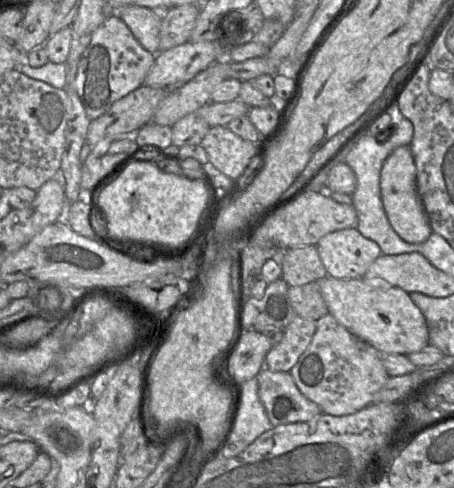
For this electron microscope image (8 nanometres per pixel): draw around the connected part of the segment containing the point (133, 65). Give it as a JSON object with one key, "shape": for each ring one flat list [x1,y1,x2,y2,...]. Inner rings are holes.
{"shape":[[117,16,108,17,93,33,77,67,75,86,88,118,93,121,104,115,121,98,143,85,154,65,156,54,145,50,135,39,128,26]]}

